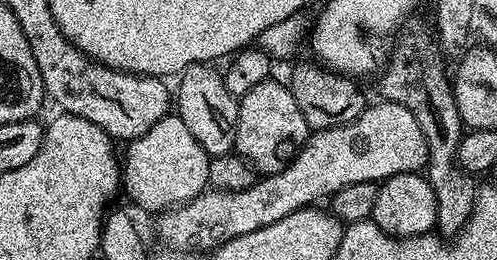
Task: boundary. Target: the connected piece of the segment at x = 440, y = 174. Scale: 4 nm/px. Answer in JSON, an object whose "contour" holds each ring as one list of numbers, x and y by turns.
{"contour":[[410,33,399,45,397,42,385,66,386,74,384,69,377,80,381,96,392,103,400,103,400,107,408,107,416,123,420,123,420,131,424,131,430,146,424,174,436,195,436,229,443,238,453,239,472,215,479,186,474,185,475,178,458,163,458,144,462,141,464,126,460,111,456,111,452,77,449,72,446,74,445,63,441,48,433,40,430,42,422,33]]}

